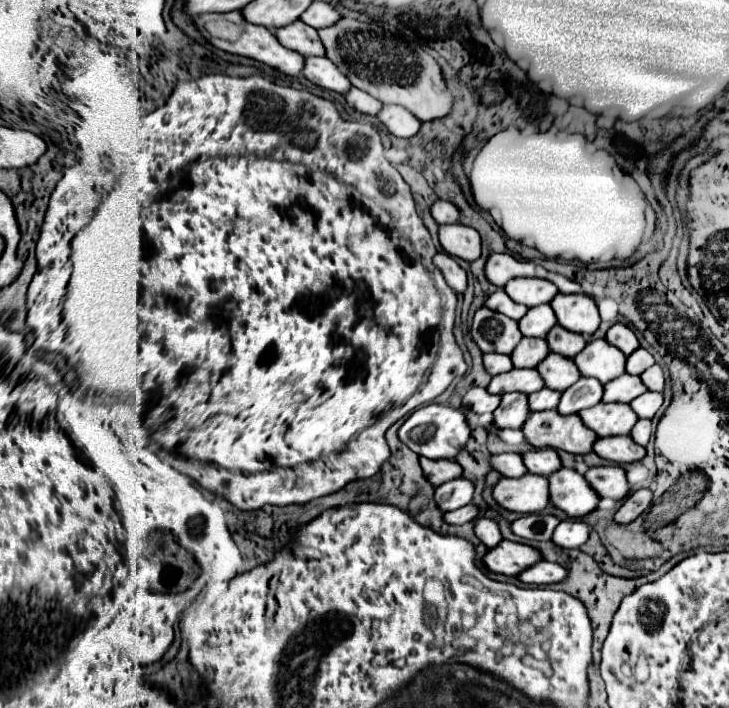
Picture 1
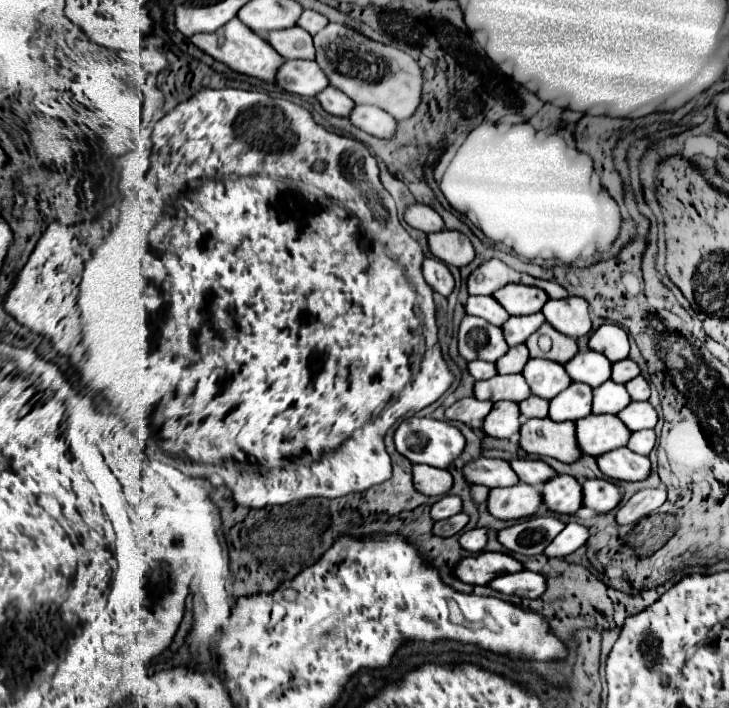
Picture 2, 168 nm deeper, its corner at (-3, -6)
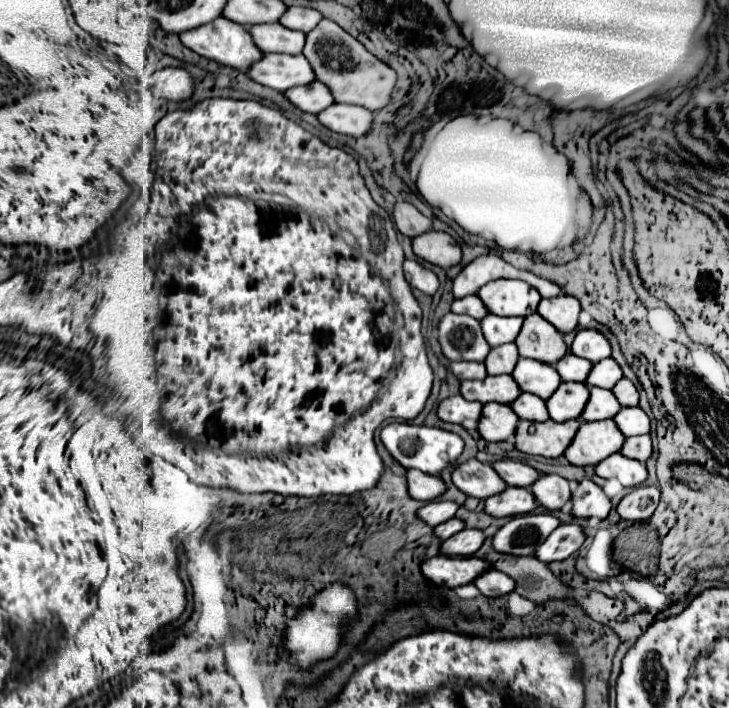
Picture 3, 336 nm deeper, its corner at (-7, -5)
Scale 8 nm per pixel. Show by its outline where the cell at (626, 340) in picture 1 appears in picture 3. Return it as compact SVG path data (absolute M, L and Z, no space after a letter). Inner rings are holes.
M582 329L582 331L578 331L570 351L574 355L590 359L590 361L602 361L612 355L612 343L604 333L596 331L596 329Z

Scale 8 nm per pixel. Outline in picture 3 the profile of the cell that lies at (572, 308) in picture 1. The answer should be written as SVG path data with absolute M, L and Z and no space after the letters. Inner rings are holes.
M558 295L554 299L542 299L538 305L538 313L550 321L560 333L570 333L578 327L580 317L580 301L570 295Z

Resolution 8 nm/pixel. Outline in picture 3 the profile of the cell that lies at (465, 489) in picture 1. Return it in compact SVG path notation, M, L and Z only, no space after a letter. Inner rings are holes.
M432 501L432 503L424 505L424 507L418 511L418 515L420 515L420 519L424 519L430 527L436 527L436 525L440 525L440 523L452 519L452 517L456 515L458 507L460 507L460 505L454 503L454 501Z

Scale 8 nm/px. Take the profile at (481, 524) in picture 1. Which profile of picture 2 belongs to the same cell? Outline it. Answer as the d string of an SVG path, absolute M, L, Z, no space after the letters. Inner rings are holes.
M474 528L474 530L468 530L464 532L460 538L458 538L460 546L468 552L482 552L484 546L486 546L486 528Z

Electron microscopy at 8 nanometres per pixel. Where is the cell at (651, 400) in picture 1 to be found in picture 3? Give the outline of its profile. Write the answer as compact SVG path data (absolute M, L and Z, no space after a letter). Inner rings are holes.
M622 407L620 413L614 417L614 421L626 437L650 433L650 417L640 407Z

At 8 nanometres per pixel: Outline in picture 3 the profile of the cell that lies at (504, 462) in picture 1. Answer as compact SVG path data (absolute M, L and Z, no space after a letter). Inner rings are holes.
M470 459L458 465L456 471L452 473L452 481L460 491L478 499L502 493L502 489L508 487L506 481L502 481L502 477L494 473L494 467L490 463L482 463L478 459Z

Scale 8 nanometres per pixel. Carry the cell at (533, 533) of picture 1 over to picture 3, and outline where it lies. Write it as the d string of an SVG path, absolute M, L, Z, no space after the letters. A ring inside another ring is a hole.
M550 513L518 515L494 535L494 549L510 555L534 555L534 549L560 525Z

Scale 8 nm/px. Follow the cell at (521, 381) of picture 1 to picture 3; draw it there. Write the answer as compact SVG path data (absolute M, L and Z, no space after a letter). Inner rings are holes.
M496 375L486 377L482 381L462 381L460 383L460 395L468 401L480 401L480 403L514 403L514 399L522 391L518 389L518 383L512 375Z

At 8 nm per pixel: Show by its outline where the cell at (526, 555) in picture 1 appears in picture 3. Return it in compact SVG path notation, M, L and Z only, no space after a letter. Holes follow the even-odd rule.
M438 555L438 557L422 563L420 569L438 587L446 585L450 589L456 589L460 585L472 583L476 577L480 577L484 571L488 571L490 565L486 565L486 561L482 561L478 557L444 557L444 555Z

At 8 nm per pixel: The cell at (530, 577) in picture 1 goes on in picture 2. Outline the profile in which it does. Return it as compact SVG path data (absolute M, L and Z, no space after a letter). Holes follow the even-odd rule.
M522 570L516 574L502 574L494 578L488 586L502 594L512 594L520 598L538 598L546 586L546 580L540 574L530 574Z

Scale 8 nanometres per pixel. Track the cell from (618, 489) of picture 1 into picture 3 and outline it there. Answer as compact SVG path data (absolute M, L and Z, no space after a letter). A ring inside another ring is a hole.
M584 479L578 483L576 491L572 493L572 503L574 503L572 513L584 519L590 519L590 517L606 519L608 513L612 511L610 497L602 491L602 487L598 487L590 479Z

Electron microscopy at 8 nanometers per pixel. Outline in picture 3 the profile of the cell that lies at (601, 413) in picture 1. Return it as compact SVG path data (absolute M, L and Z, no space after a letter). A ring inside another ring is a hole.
M612 419L592 423L582 421L564 457L574 465L598 465L608 455L620 451L624 439L626 437L618 431Z

